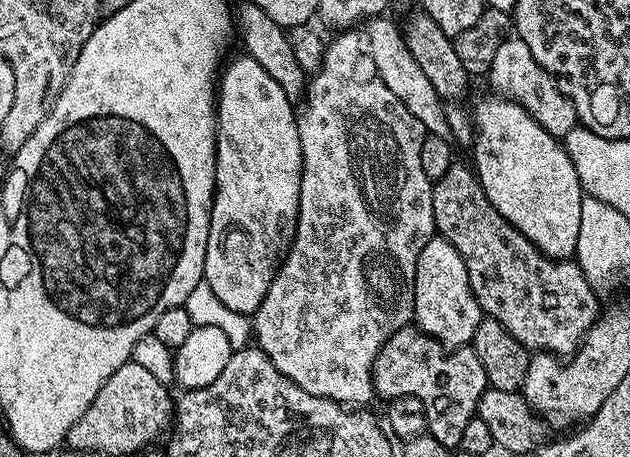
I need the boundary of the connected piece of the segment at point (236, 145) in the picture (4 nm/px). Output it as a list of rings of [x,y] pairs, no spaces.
[[[238,54],[238,59],[230,58],[224,64],[223,70],[219,75],[219,86],[215,91],[215,98],[217,101],[217,152],[215,153],[215,185],[216,189],[213,191],[213,208],[211,209],[211,225],[209,226],[209,236],[207,237],[207,257],[205,258],[205,274],[203,282],[211,285],[211,289],[215,292],[215,297],[219,297],[219,301],[223,301],[223,305],[227,305],[227,309],[231,309],[235,313],[249,317],[253,312],[259,309],[259,305],[263,301],[263,297],[267,297],[267,289],[271,289],[271,281],[275,277],[277,268],[280,267],[282,259],[285,258],[285,252],[289,250],[289,246],[293,244],[293,234],[297,228],[297,214],[299,213],[299,185],[301,184],[301,146],[299,145],[299,129],[297,128],[297,111],[295,110],[294,100],[287,97],[287,93],[283,93],[283,89],[279,89],[277,82],[270,77],[269,74],[263,70],[263,65],[259,65],[259,61],[255,61],[247,54]]]

